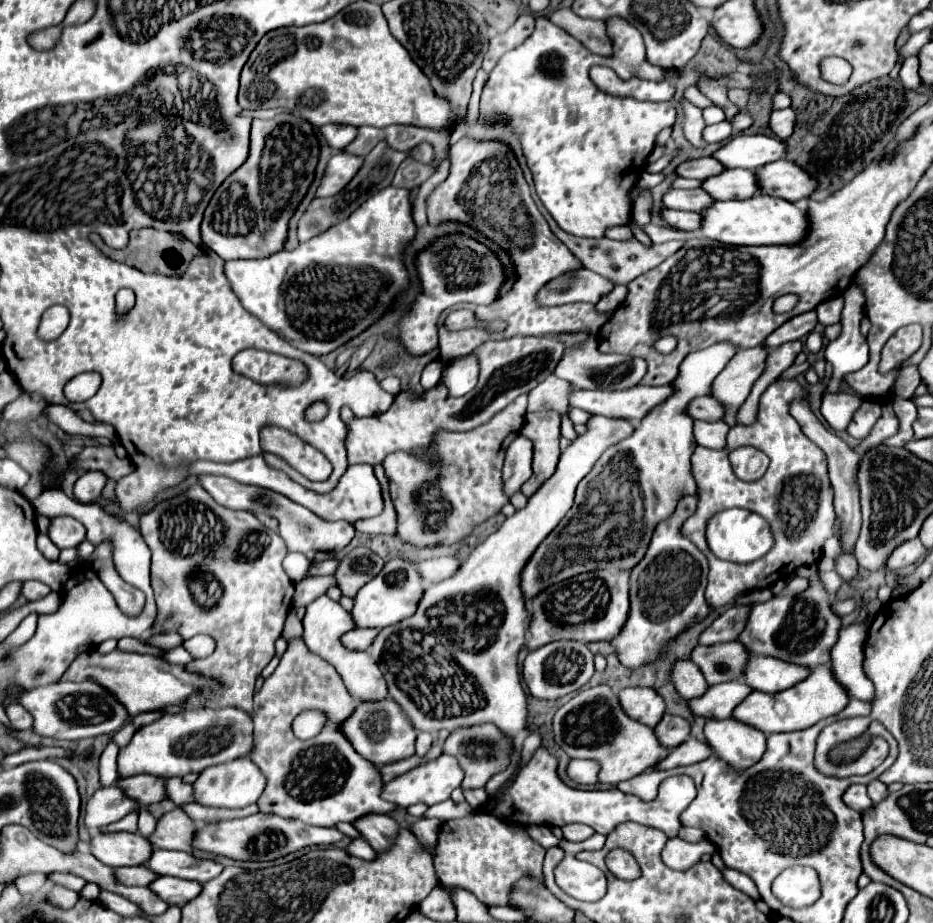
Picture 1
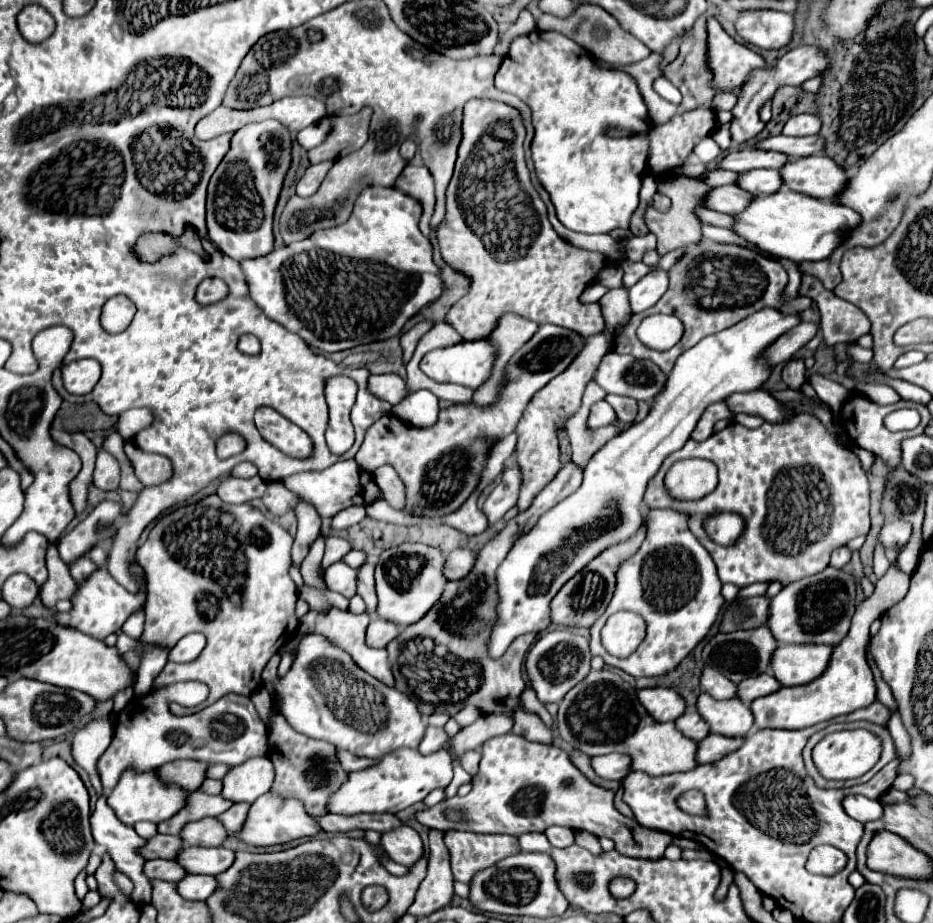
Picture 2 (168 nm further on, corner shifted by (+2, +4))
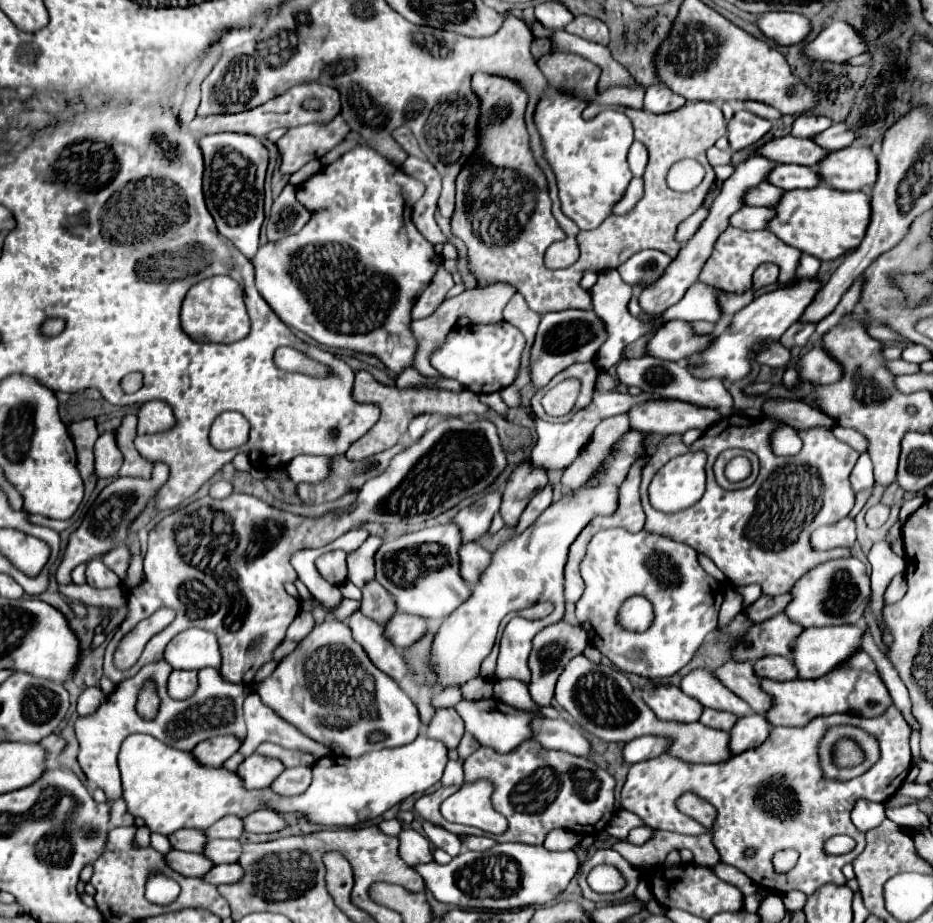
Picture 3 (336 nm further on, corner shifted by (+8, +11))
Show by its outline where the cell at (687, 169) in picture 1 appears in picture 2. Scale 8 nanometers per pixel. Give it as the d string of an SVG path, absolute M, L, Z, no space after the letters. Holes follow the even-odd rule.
M745 148L727 154L721 160L721 168L733 170L733 172L749 172L753 168L777 168L781 170L783 164L787 164L789 158L783 152L763 152L759 148Z

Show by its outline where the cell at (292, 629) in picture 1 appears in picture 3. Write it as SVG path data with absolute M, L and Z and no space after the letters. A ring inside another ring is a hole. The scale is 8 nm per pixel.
M327 619L319 623L299 645L287 655L277 669L263 681L257 683L255 689L265 705L269 705L275 713L279 713L285 721L295 725L307 737L331 745L337 755L345 757L361 757L371 751L379 751L385 747L399 747L415 741L419 735L421 719L415 703L407 697L407 693L383 671L379 671L365 651L353 641L351 629L335 619Z

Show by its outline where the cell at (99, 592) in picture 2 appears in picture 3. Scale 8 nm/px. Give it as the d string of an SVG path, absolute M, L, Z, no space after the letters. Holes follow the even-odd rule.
M93 559L87 563L87 583L95 589L111 589L121 583L121 579L101 563L101 559Z

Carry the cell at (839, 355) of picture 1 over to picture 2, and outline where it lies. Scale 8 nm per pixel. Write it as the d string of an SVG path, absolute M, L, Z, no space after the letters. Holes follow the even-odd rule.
M851 346L851 348L849 348L849 356L851 356L851 360L855 360L855 362L867 364L867 362L871 362L871 358L873 358L873 350L867 350L867 348L861 348L861 346Z

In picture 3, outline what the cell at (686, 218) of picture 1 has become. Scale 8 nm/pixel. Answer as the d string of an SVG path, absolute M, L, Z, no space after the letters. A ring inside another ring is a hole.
M741 207L739 211L735 211L729 219L729 223L737 229L743 231L755 231L755 229L765 229L767 221L773 217L775 213L767 207Z

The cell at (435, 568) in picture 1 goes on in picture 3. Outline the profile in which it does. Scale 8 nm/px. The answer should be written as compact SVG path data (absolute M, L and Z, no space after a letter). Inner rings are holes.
M463 543L459 549L459 571L467 583L477 583L479 573L491 563L491 553L479 543Z

